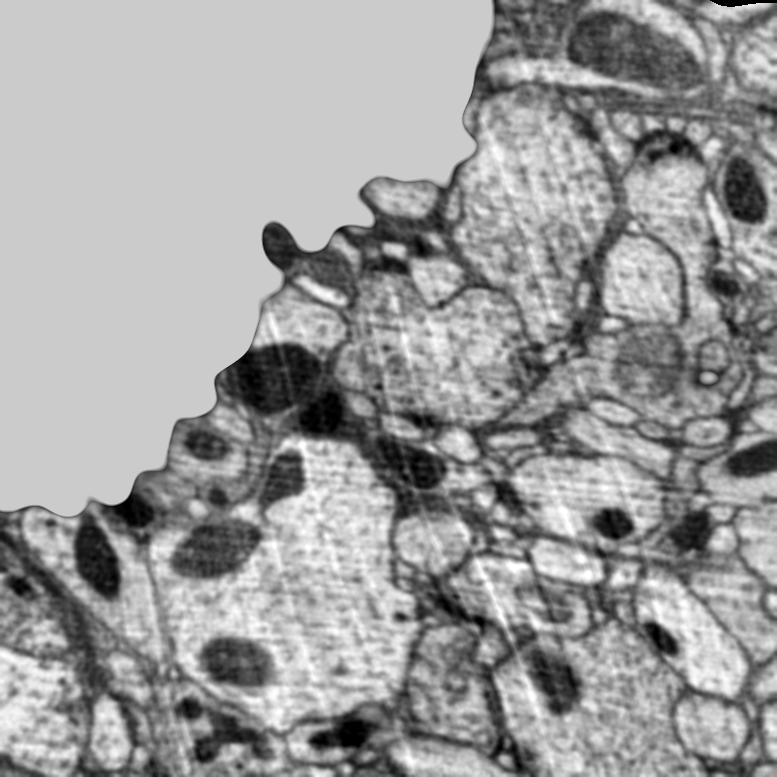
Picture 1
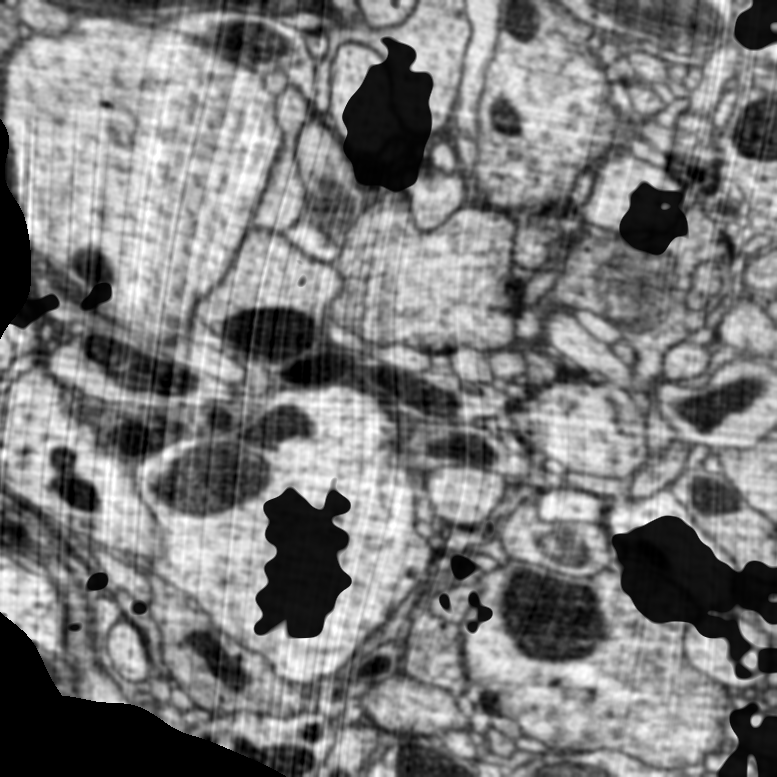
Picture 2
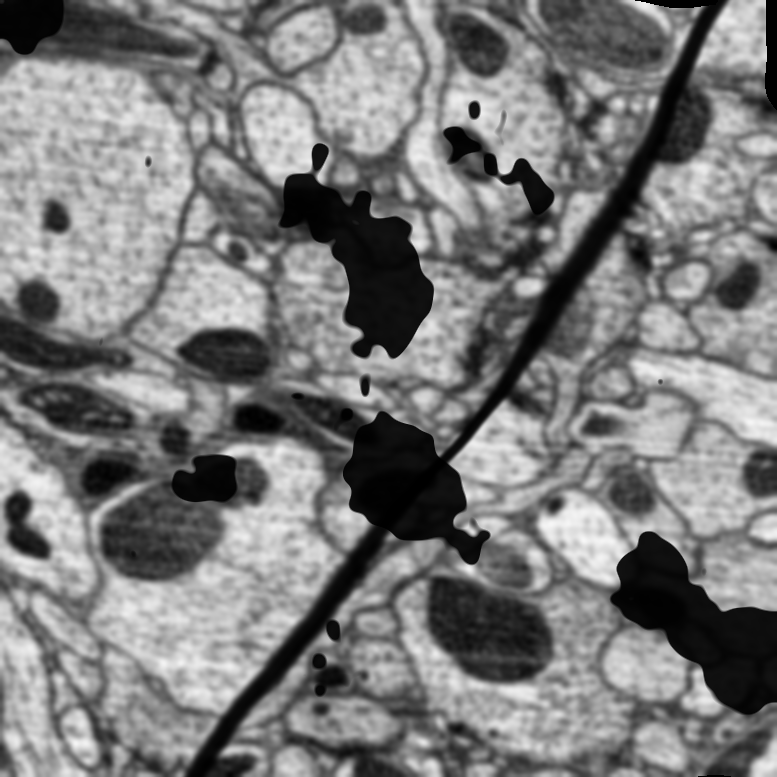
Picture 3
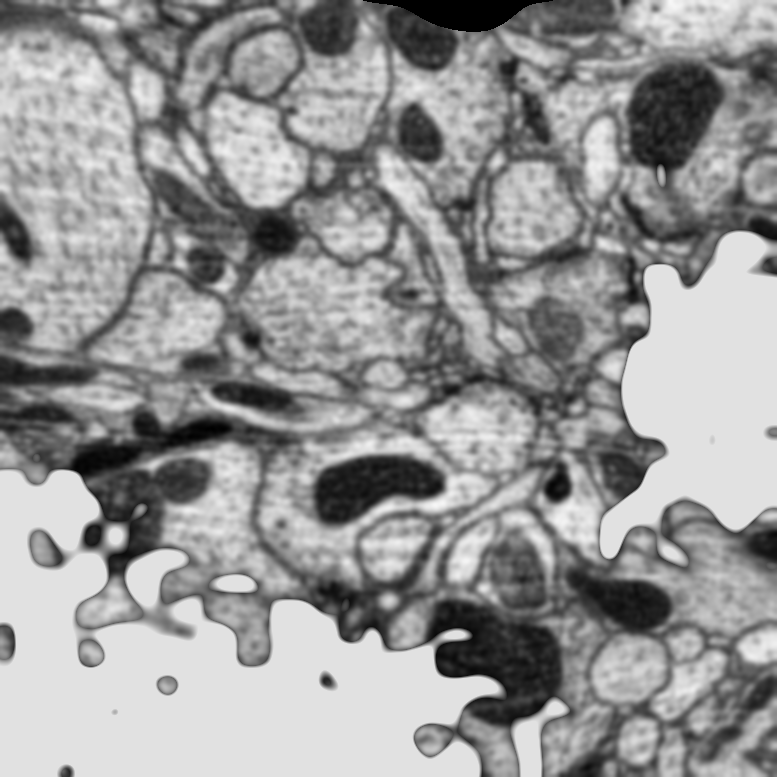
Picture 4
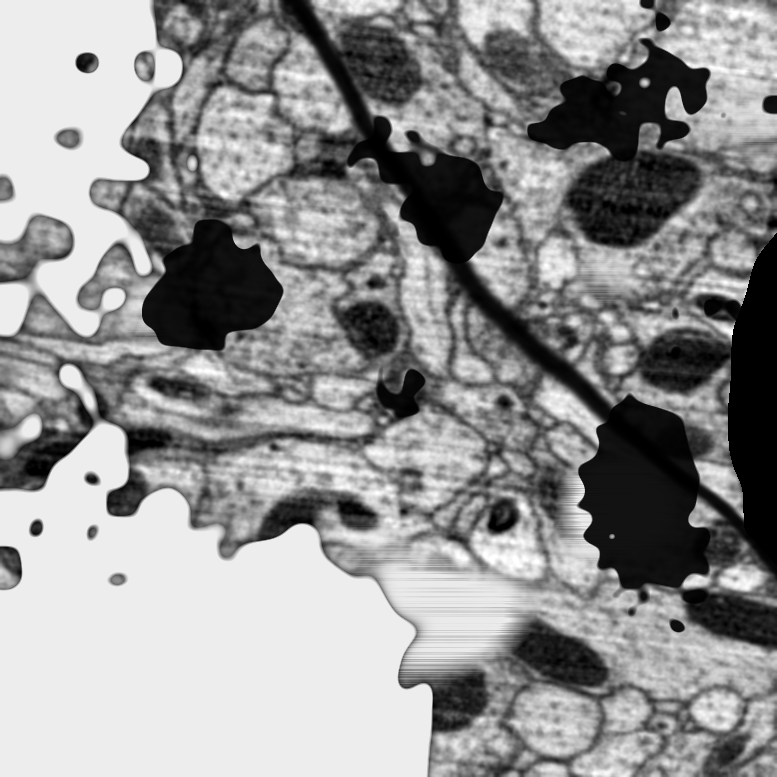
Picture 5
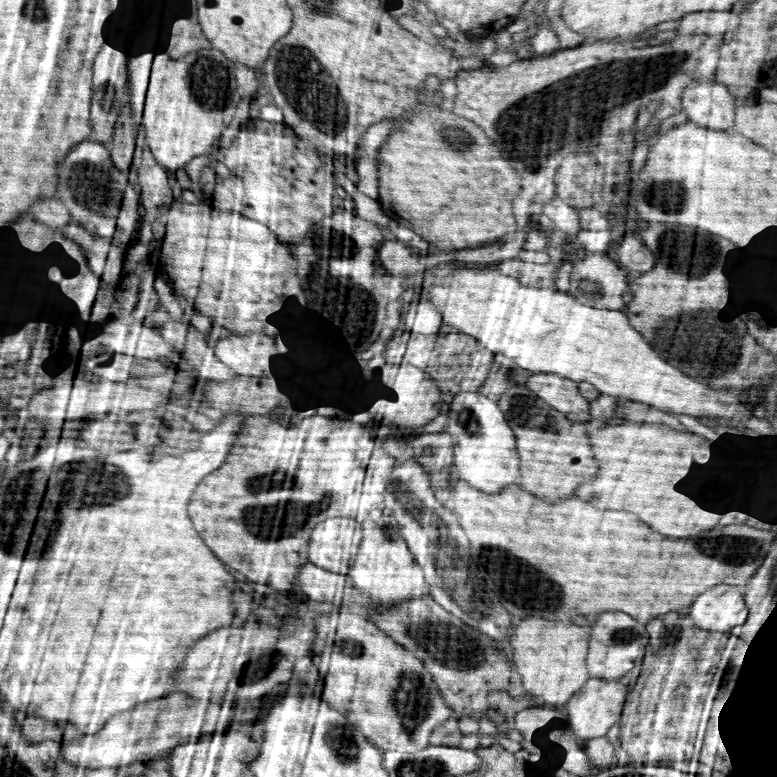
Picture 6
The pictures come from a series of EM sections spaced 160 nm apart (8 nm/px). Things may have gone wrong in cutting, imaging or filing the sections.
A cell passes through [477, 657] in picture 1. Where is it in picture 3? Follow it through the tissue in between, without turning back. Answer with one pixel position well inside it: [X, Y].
[382, 622]

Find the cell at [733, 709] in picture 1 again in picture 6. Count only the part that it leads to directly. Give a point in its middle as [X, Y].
[554, 661]

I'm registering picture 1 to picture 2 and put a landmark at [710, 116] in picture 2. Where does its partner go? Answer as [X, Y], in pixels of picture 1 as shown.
[692, 166]

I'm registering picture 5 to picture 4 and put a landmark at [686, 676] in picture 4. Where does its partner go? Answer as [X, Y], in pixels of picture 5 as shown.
[631, 744]

